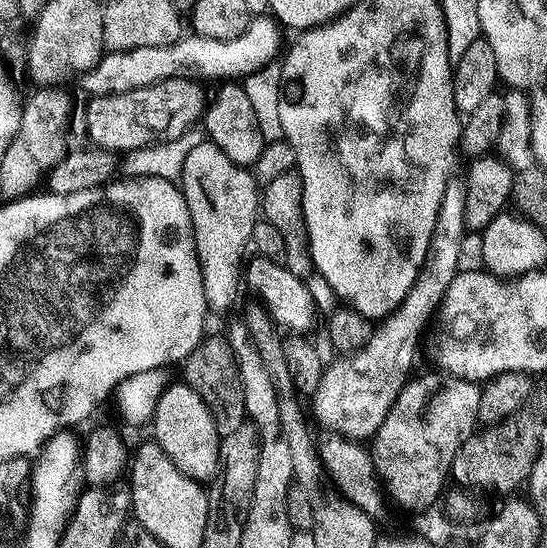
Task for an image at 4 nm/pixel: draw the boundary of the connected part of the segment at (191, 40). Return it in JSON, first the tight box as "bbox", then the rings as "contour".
{"bbox":[81,16,281,95],"contour":[[[252,16],[249,27],[245,27],[245,31],[241,31],[241,35],[237,35],[237,39],[225,39],[222,41],[221,39],[205,39],[194,35],[184,35],[178,41],[161,47],[133,47],[124,53],[104,52],[103,57],[95,64],[95,67],[89,70],[88,73],[83,74],[81,84],[87,89],[95,89],[91,91],[110,95],[113,93],[128,93],[137,87],[151,85],[154,81],[164,81],[174,77],[190,77],[192,79],[202,79],[204,82],[215,80],[215,82],[218,82],[220,79],[242,79],[248,73],[257,73],[260,69],[268,68],[274,62],[271,60],[275,56],[277,56],[276,58],[280,56],[279,32],[281,32],[281,26],[274,16],[266,16]]]}

